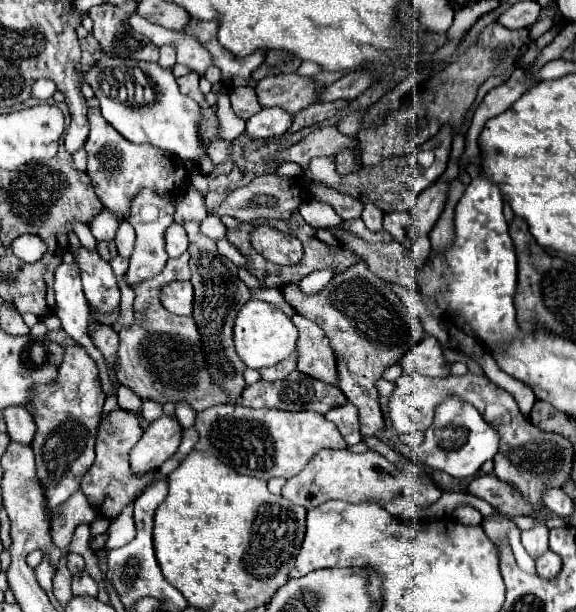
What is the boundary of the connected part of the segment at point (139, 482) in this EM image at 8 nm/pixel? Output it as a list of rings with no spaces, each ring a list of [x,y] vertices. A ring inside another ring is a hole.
[[[122,408],[112,410],[106,418],[100,420],[96,434],[96,460],[82,480],[82,492],[86,494],[90,506],[98,512],[98,516],[116,520],[122,514],[122,510],[136,498],[136,492],[146,488],[152,482],[152,478],[158,474],[158,470],[150,470],[138,476],[130,468],[128,454],[134,448],[134,444],[140,440],[142,432],[144,430],[140,426],[140,416]]]

